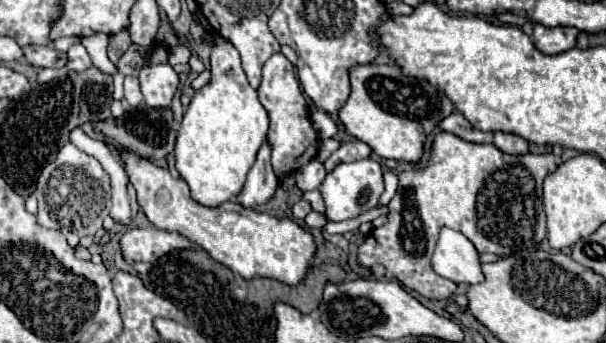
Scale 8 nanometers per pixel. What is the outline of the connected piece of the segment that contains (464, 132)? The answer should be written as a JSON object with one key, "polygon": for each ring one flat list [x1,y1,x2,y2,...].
{"polygon":[[453,111,449,117,445,117,439,123,439,129,453,133,465,141,471,141,471,143,493,143,491,131,479,131,479,129,471,127,471,123,467,123,467,119,459,111]]}

